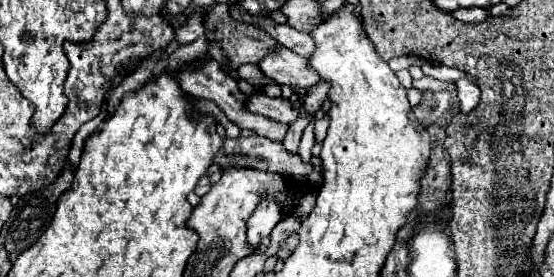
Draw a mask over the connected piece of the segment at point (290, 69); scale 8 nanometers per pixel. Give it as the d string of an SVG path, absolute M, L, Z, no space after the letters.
M279 47L277 53L267 55L259 63L259 67L269 79L273 79L279 85L287 85L293 91L307 89L319 81L319 73L311 69L301 55L295 55L285 47Z

